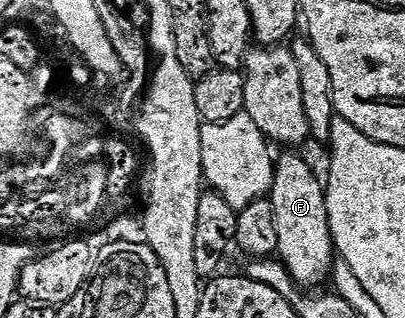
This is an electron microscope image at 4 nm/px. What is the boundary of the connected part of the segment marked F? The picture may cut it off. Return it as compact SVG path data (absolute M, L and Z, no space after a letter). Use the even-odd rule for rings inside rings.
M287 150L283 157L278 157L275 166L275 181L271 187L269 198L277 210L277 238L279 239L278 257L291 273L292 281L296 285L304 284L304 289L311 290L314 284L319 284L323 279L332 275L337 263L335 243L331 237L329 214L327 213L327 193L322 179L315 177L315 172L298 156L298 151Z

